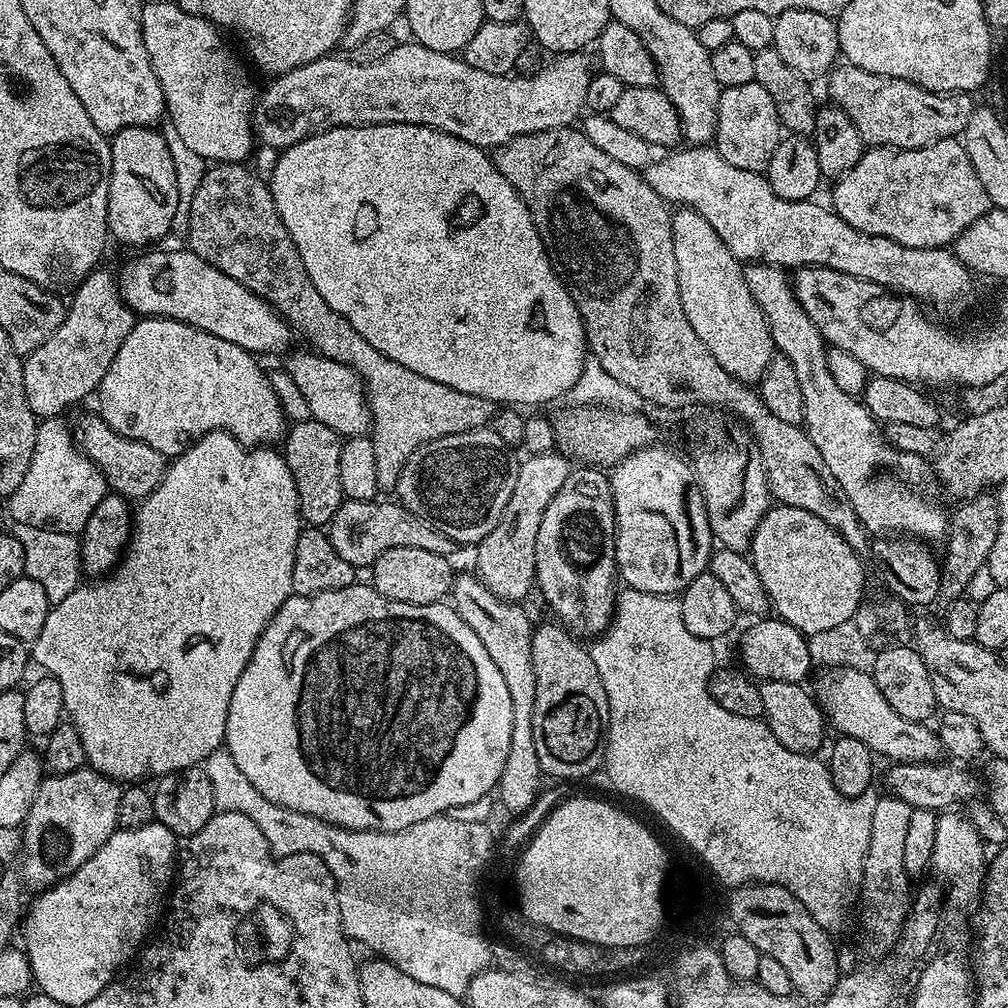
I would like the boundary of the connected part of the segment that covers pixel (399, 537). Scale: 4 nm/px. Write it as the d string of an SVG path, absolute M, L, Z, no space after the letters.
M349 500L334 514L332 523L327 525L328 541L338 550L338 555L346 558L350 566L357 570L367 569L386 550L394 550L402 546L411 546L414 550L430 550L430 554L451 557L454 549L453 540L442 530L438 530L430 522L418 518L409 508L399 502L380 504L375 500Z

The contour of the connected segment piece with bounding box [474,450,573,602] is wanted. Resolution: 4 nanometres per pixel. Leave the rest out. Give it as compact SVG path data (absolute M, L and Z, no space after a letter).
M556 450L537 456L528 456L524 458L524 461L519 461L514 478L514 490L510 490L510 502L506 502L506 510L502 514L498 526L494 526L494 530L490 530L490 534L486 534L486 538L482 538L474 548L474 552L476 552L475 575L479 576L480 581L498 598L524 602L528 591L533 591L536 584L534 542L538 542L538 530L542 526L546 506L550 506L554 494L558 494L558 490L564 488L566 478L572 473L572 469L573 465L570 463L569 457Z

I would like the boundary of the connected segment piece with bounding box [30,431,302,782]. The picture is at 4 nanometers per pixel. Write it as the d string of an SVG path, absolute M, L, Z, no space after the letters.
M207 432L205 436L193 439L192 445L169 463L162 482L158 482L156 489L139 501L135 509L134 523L120 563L111 572L91 582L81 583L79 588L66 594L62 602L51 605L42 634L38 634L38 638L30 644L31 659L35 663L37 660L44 667L41 669L62 686L64 711L82 738L87 767L117 782L140 782L143 776L159 778L184 768L203 765L204 759L224 744L230 694L234 694L234 686L238 686L238 678L254 654L256 639L264 632L269 620L274 618L282 602L293 595L294 550L301 531L294 474L290 474L290 466L286 466L283 455L275 447L245 446L229 432Z

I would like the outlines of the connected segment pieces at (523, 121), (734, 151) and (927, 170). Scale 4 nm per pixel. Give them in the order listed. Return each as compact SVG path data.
M415 42L397 43L394 50L390 50L390 54L386 54L386 58L378 58L378 62L370 62L369 64L359 64L350 58L344 60L337 54L329 54L318 58L314 62L306 62L302 66L298 66L294 70L282 73L281 76L269 79L267 82L268 89L259 93L256 101L256 110L252 114L252 127L254 136L260 144L266 146L274 146L279 150L294 146L300 140L305 140L311 136L322 134L331 128L354 128L362 124L425 124L427 128L432 128L437 134L453 136L466 144L473 144L485 150L495 150L501 148L503 144L507 144L516 136L525 136L526 134L534 134L542 130L554 130L555 128L566 128L577 123L578 117L585 111L586 90L588 89L588 81L590 79L590 71L588 72L587 55L584 52L570 52L561 55L553 64L545 63L543 67L534 73L533 76L520 76L517 74L509 74L507 76L499 76L498 74L486 74L486 70L478 70L474 66L470 66L467 62L456 54L447 52L439 52L438 50L430 50L426 46Z
M753 82L746 86L730 86L721 91L714 147L722 158L726 158L726 162L730 162L730 166L763 173L770 158L774 158L774 150L778 150L781 139L782 127L778 113L765 87Z
M959 139L939 140L930 146L922 146L921 148L881 148L879 146L869 147L862 154L862 158L858 158L858 162L853 168L849 168L843 176L835 181L836 184L832 188L832 201L830 207L844 221L846 221L854 230L862 230L866 234L874 234L882 238L890 238L894 242L898 242L902 246L910 246L911 248L942 248L951 245L962 234L962 230L966 230L966 226L970 226L978 218L982 218L988 213L990 201L986 190L982 186L978 174L974 174L974 166L970 162L970 158L966 154L963 143Z

